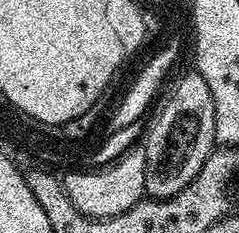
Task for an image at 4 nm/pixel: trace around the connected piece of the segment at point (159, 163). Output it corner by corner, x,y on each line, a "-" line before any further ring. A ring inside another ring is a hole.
195,72
184,74
176,82
176,87
168,94
168,99
160,106
156,119
148,126
148,135
142,139
142,145
146,152
146,188
145,195
149,198
162,199
174,196
198,176
202,164
212,155
216,141
216,109
214,108
214,96
210,96
210,88
206,80

